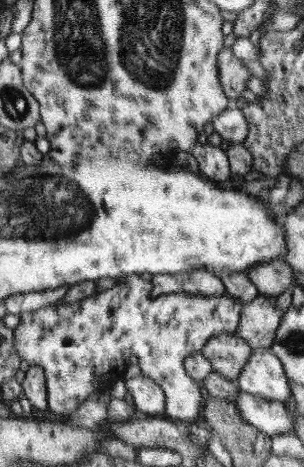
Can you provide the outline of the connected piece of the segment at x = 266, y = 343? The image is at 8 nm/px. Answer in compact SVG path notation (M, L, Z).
M259 294L254 300L243 304L240 322L235 334L244 339L252 349L256 347L271 347L280 326L284 312L275 305L275 299Z

